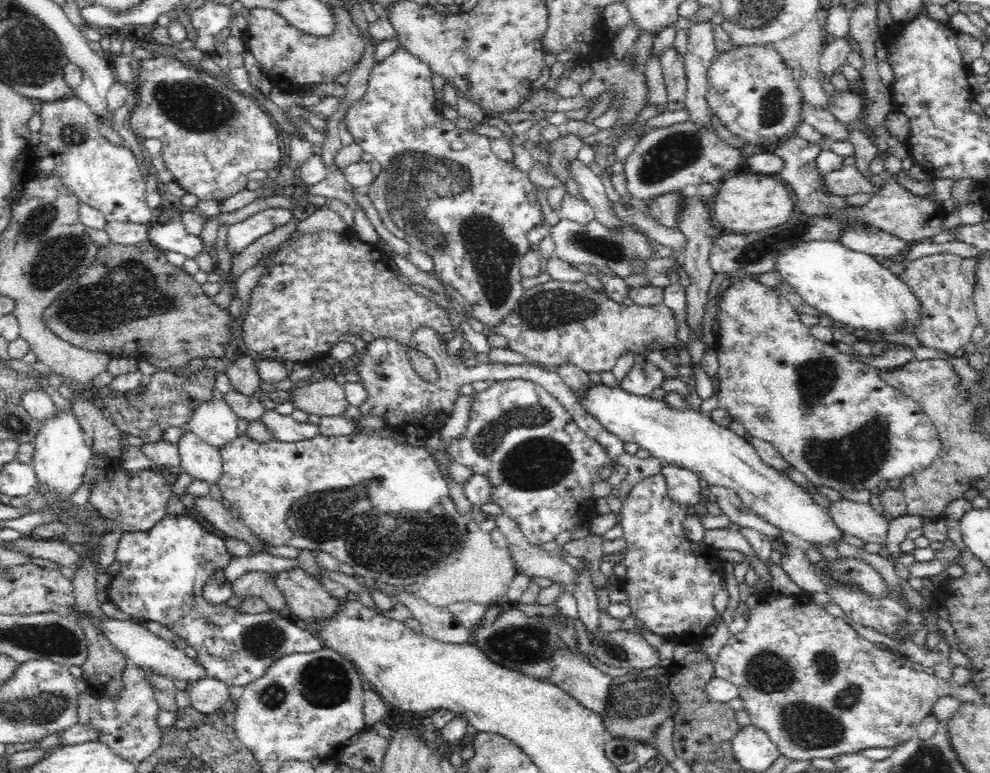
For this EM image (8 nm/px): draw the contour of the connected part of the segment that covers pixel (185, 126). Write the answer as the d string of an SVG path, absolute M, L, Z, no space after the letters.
M178 57L144 58L140 62L136 89L138 102L130 114L130 125L127 127L142 140L154 138L162 142L160 155L164 158L165 168L170 170L173 180L184 191L195 194L199 200L218 199L222 202L246 189L246 175L252 170L266 172L280 167L276 127L267 112L250 96L236 91L219 76L182 64Z

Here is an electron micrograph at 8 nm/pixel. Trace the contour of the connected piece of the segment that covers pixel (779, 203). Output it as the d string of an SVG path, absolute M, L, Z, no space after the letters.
M739 171L722 184L712 208L713 221L720 229L748 234L774 229L774 226L787 222L793 215L794 200L792 200L790 189L780 181L778 176Z

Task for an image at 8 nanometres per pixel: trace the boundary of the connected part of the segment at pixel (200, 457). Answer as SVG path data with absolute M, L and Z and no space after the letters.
M192 430L186 431L177 442L181 467L192 480L205 480L211 486L217 484L223 471L220 449L204 442Z

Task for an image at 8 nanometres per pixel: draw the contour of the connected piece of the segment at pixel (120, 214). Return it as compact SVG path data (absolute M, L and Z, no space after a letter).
M77 97L43 102L40 104L42 128L39 131L40 142L46 144L56 161L56 173L70 190L77 194L81 202L98 210L110 222L130 222L133 224L151 224L155 217L146 201L146 183L140 173L136 156L130 148L123 148L106 140L99 132L97 116Z

